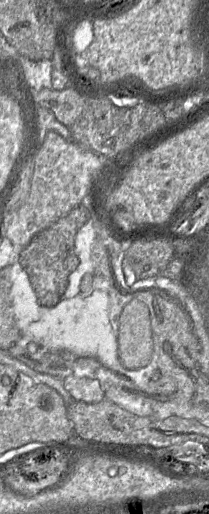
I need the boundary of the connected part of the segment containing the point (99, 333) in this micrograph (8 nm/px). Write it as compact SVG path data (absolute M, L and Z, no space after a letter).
M94 290L89 295L80 293L72 298L62 298L53 307L41 307L41 317L26 328L26 337L33 338L43 349L66 350L75 356L94 357L104 367L126 375L132 369L125 368L120 362L109 308L109 295L103 290Z

